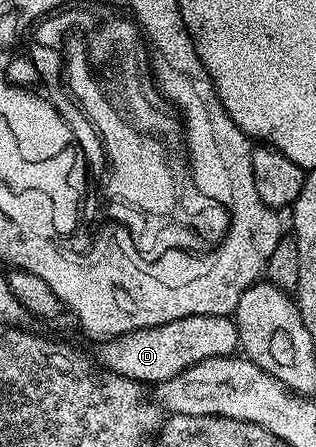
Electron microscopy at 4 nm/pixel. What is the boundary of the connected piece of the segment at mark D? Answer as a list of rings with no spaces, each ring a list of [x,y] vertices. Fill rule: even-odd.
[[[223,314],[183,316],[162,326],[152,326],[150,330],[132,330],[129,334],[104,339],[100,344],[95,350],[97,361],[111,368],[111,372],[119,372],[142,384],[170,380],[193,365],[208,362],[212,357],[236,355],[239,350],[237,323]]]

